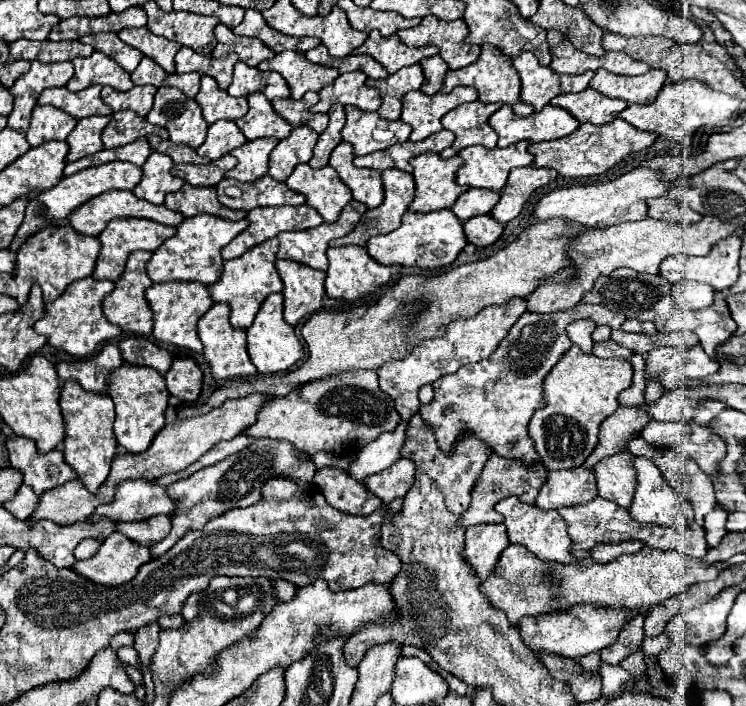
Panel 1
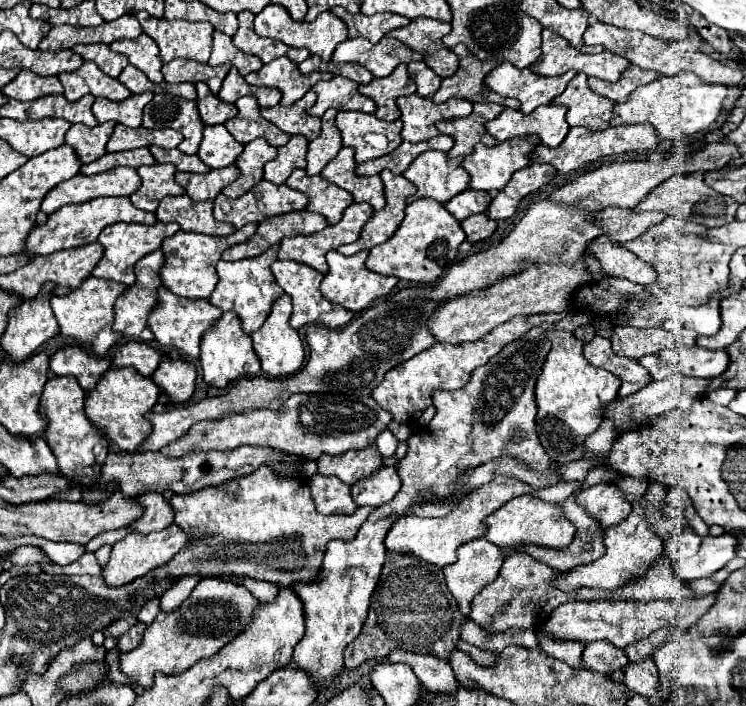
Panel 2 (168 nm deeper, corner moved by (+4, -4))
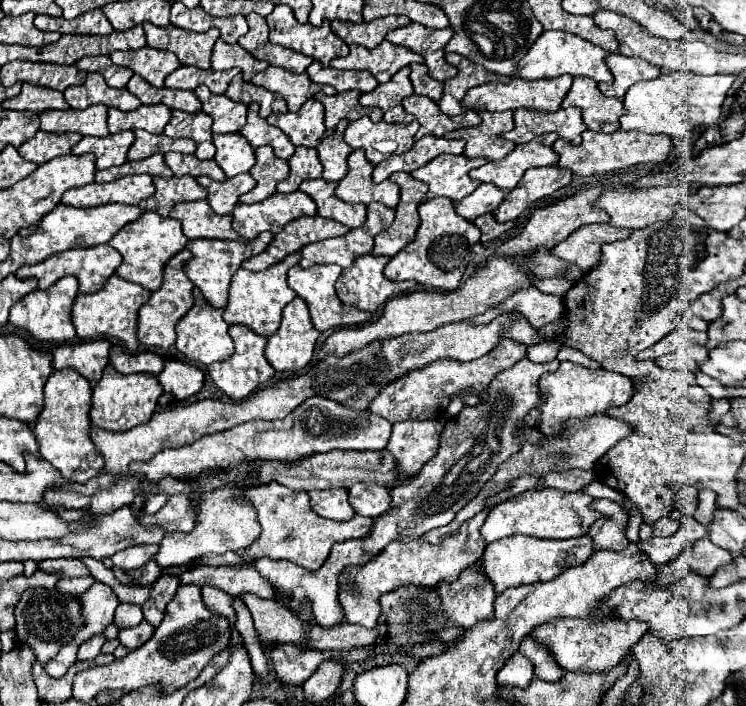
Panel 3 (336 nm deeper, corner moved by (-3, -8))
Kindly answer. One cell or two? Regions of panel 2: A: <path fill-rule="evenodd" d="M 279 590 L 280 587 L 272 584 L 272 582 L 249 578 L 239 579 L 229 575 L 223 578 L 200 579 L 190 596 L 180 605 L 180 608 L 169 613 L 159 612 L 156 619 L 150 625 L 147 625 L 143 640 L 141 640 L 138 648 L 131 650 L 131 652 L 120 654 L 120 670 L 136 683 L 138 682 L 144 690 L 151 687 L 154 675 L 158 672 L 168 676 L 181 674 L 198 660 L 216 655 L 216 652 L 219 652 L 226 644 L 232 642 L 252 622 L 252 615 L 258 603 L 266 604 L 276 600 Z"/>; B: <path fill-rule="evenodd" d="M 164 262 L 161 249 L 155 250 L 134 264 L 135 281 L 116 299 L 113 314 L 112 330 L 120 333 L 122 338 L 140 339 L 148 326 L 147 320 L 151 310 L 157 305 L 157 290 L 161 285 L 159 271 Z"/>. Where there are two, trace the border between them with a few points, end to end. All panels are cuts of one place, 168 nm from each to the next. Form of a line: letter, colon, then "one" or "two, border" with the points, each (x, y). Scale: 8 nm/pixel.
A: two, border (221, 578), (243, 585), (259, 602)
B: one

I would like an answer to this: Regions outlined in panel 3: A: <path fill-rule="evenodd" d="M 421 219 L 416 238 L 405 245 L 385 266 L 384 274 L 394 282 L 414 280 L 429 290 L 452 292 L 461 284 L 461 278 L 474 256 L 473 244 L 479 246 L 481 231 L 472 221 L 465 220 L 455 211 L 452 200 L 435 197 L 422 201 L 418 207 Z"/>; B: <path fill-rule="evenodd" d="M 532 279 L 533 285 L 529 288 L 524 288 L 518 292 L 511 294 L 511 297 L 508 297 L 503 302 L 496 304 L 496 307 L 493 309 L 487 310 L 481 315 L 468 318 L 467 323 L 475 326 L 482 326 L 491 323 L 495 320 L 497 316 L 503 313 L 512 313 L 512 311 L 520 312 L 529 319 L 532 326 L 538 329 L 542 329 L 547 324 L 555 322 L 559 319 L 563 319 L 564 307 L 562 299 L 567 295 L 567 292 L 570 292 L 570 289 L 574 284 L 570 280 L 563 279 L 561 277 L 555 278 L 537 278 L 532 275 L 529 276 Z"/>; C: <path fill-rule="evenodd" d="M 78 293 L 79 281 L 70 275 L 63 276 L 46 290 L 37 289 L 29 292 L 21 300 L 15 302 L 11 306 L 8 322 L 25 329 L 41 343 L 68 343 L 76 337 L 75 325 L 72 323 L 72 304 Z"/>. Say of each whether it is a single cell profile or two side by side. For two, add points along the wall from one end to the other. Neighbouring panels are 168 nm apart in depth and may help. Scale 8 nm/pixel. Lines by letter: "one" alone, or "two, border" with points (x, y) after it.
A: one
B: two, border (533, 285), (545, 293), (551, 293), (562, 298)
C: one

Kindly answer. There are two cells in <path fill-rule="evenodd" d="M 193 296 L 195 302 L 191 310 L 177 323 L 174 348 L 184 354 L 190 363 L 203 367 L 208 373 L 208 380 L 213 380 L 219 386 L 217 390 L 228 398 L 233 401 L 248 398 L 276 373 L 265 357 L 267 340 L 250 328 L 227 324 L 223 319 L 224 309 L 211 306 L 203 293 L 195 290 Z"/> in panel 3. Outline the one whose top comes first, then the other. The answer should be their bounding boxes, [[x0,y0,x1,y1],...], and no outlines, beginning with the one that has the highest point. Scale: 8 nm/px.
[[174,290,234,368],[204,325,276,401]]

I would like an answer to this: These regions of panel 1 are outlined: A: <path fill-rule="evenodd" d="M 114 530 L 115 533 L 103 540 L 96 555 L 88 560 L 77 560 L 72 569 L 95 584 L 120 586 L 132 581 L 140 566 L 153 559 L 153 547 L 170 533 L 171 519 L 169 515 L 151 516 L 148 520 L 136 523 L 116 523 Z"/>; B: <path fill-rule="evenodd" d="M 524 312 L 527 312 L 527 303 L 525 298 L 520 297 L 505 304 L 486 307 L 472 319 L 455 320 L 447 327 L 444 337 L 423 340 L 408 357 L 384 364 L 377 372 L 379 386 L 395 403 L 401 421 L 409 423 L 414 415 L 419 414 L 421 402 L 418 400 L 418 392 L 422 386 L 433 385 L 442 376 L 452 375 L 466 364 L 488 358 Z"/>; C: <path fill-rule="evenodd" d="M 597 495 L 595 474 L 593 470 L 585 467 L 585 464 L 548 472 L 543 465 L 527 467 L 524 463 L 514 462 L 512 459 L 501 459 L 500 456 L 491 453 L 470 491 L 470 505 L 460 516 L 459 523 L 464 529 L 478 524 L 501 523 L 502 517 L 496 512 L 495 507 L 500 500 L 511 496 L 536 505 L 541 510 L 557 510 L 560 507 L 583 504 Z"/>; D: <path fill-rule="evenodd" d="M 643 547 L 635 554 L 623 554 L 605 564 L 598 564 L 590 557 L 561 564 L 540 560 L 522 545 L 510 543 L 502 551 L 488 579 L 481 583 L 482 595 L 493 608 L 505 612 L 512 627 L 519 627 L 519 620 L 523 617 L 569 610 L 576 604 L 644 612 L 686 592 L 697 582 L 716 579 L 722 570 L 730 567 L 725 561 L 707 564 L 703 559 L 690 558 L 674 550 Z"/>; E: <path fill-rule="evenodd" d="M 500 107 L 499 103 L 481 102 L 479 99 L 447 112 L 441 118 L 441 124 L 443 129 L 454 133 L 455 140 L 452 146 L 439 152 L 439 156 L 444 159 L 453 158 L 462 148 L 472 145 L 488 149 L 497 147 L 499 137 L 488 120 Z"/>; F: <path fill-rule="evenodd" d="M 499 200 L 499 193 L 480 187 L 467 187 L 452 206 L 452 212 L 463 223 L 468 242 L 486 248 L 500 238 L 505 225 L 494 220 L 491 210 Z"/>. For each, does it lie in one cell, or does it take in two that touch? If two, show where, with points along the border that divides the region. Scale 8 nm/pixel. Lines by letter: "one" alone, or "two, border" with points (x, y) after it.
A: two, border (115, 533), (124, 533), (137, 543), (151, 544), (153, 546)
B: one
C: two, border (548, 472), (538, 490), (534, 500), (535, 504)
D: one
E: one
F: two, border (490, 214), (473, 215), (463, 223)

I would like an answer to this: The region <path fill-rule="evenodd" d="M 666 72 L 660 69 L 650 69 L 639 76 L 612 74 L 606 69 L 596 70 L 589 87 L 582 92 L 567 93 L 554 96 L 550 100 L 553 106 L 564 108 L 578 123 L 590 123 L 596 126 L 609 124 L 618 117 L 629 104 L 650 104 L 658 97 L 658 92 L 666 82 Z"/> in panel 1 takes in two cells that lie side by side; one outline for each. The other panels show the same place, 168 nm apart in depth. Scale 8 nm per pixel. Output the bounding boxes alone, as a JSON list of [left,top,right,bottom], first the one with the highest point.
[[589,69,666,104],[550,87,628,126]]

